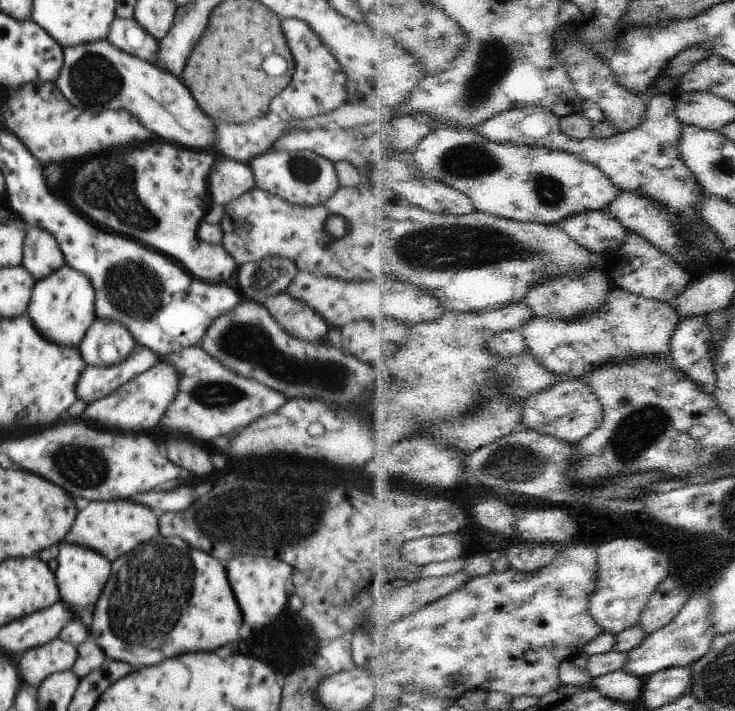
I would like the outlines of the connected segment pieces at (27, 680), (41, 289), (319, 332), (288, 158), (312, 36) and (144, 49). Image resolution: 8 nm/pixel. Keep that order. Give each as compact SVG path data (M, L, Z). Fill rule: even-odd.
M56 637L44 646L26 650L16 660L16 667L22 683L37 689L51 674L70 671L78 658L77 647Z
M64 263L60 270L54 270L54 274L35 282L28 314L34 326L38 326L38 332L44 338L50 338L50 342L64 344L66 348L79 348L82 338L88 332L88 328L94 324L96 317L95 292L88 276L72 270Z
M282 292L270 296L263 305L292 338L308 342L325 340L330 327L328 322L304 302L293 300L286 292Z
M271 149L249 162L255 186L295 205L318 206L326 203L340 188L335 163L314 152L301 149L286 152Z
M296 18L281 20L282 30L292 50L295 65L290 84L280 96L274 98L274 102L270 104L270 110L276 114L276 118L284 122L306 120L336 110L346 103L348 98L348 92L346 92L348 80L341 64L306 22Z
M116 17L110 24L107 39L132 56L138 56L150 64L158 64L158 42L138 21L132 18Z

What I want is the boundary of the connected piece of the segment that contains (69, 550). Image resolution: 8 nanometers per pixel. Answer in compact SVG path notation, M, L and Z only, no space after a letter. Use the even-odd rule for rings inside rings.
M60 544L59 554L57 556L58 568L55 571L56 586L58 586L60 602L64 602L74 618L80 618L81 613L87 606L96 606L108 578L110 578L111 562L98 554L96 550L90 550L90 548L84 548L84 546L76 546L76 544Z

